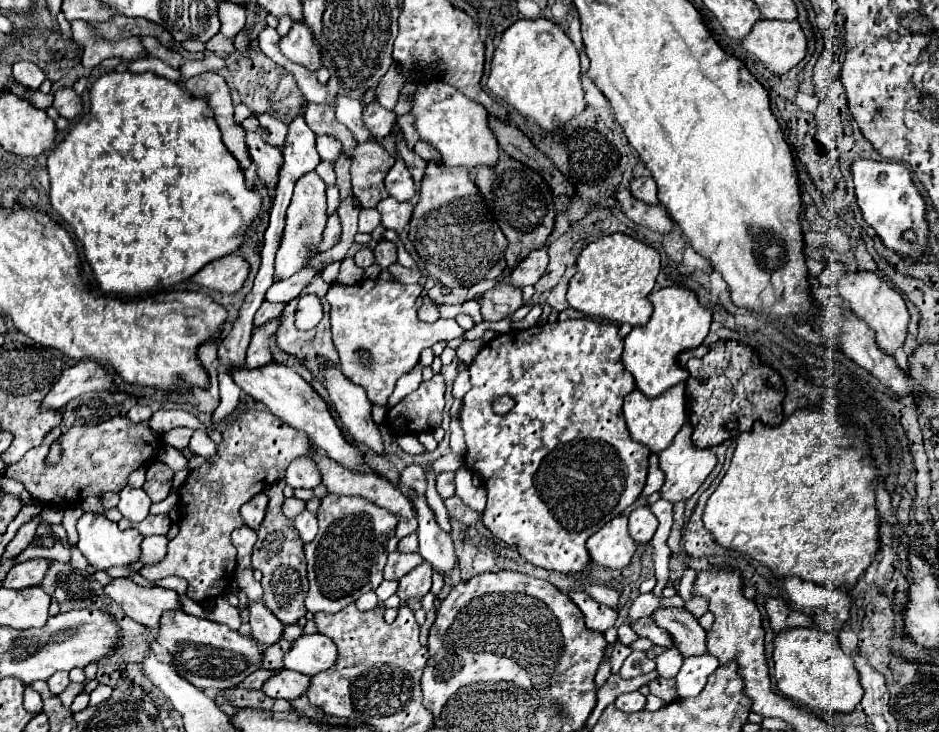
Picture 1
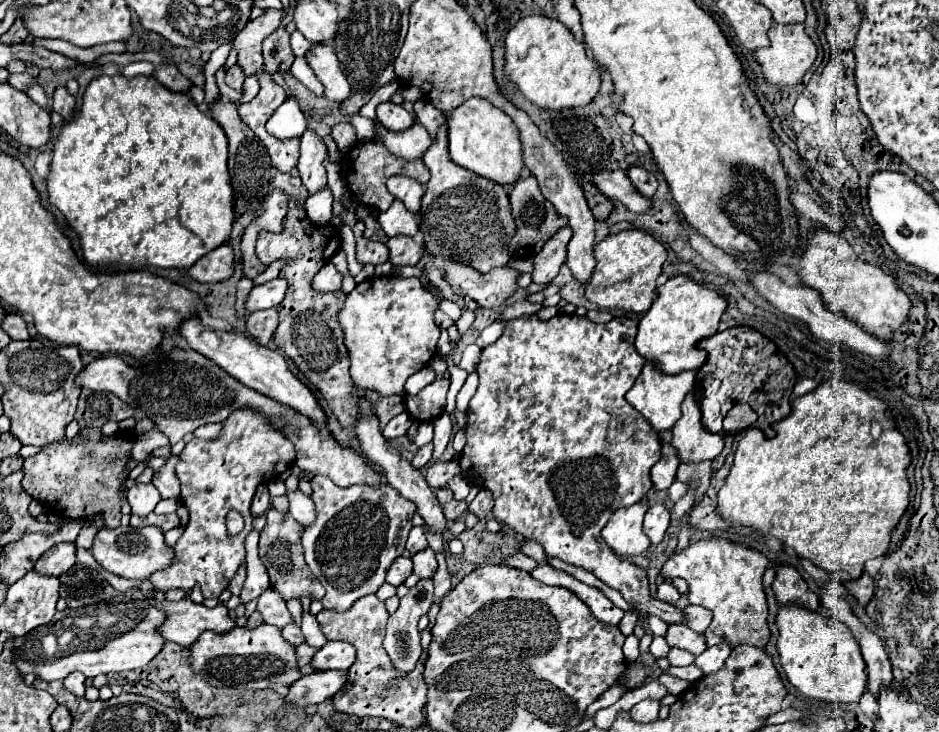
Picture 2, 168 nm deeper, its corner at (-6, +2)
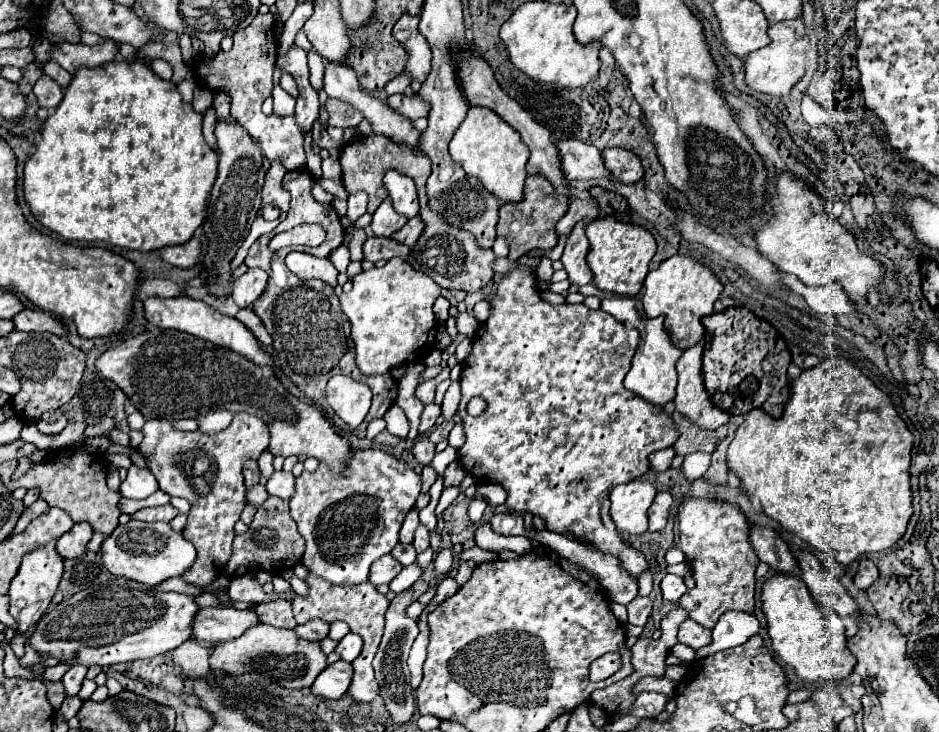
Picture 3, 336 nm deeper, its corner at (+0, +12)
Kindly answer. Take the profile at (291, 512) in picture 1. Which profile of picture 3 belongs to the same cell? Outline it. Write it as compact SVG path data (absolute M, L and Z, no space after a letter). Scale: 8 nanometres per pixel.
M256 484L254 488L248 488L246 490L246 504L252 504L252 506L262 506L262 502L268 498L266 494L266 488L262 484Z

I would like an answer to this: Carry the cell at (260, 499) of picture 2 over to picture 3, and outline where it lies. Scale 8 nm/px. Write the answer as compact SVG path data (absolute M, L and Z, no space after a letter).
M248 460L244 464L244 484L246 488L252 488L256 486L260 480L260 470L258 470L258 462L256 460Z

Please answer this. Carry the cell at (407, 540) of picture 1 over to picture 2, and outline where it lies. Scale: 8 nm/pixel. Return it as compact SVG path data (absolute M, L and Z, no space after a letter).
M416 526L410 530L410 536L408 536L408 542L406 542L406 548L410 550L410 554L416 554L420 550L424 550L428 546L426 542L426 536L424 536L424 528L422 526Z

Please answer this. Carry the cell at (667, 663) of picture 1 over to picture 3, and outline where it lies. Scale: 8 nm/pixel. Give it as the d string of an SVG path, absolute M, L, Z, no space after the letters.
M676 644L676 646L672 648L672 654L674 654L680 662L686 662L686 664L690 664L690 662L696 658L696 652L694 652L690 646L684 646L684 644Z

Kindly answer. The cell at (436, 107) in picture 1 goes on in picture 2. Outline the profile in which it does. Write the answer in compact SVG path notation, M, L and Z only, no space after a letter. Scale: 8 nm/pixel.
M470 98L468 102L456 106L456 110L448 112L446 118L452 162L498 184L512 184L518 180L524 166L518 130L514 122L506 114L502 114L502 110L496 110L496 106L492 106L484 98Z

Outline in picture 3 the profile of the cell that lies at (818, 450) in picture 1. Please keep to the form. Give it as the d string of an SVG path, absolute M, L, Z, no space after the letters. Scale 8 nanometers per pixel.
M826 358L818 362L814 368L802 370L798 378L792 380L792 390L790 390L790 400L786 402L782 418L772 418L764 410L754 408L752 412L746 414L744 422L738 426L734 440L730 442L728 448L728 468L742 478L742 484L748 492L758 496L762 510L778 520L786 530L794 532L802 540L806 540L812 548L820 550L822 554L838 560L840 564L852 564L860 554L868 552L880 552L890 546L894 546L906 532L908 520L912 516L912 490L910 490L910 450L912 450L912 434L906 428L906 422L898 416L898 412L892 406L892 400L874 386L870 378L866 378L856 366L852 366L846 358Z

